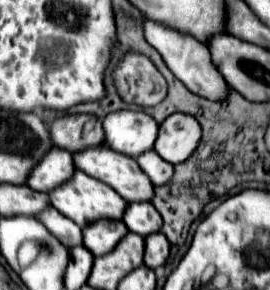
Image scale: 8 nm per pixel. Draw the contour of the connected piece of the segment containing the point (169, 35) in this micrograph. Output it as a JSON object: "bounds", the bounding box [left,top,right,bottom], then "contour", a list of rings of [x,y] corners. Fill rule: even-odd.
{"bounds":[144,20,230,102],"contour":[[[144,20],[144,36],[162,54],[162,58],[164,58],[166,66],[170,68],[170,72],[180,82],[184,82],[184,86],[190,92],[194,92],[194,94],[198,94],[198,96],[202,96],[206,100],[214,100],[214,102],[220,102],[220,100],[228,98],[230,86],[224,80],[224,76],[220,76],[216,66],[212,64],[210,50],[204,44],[198,44],[198,40],[194,40],[192,36],[174,32],[172,28],[166,28],[166,26],[158,26],[156,22],[150,22],[150,20]]]}

